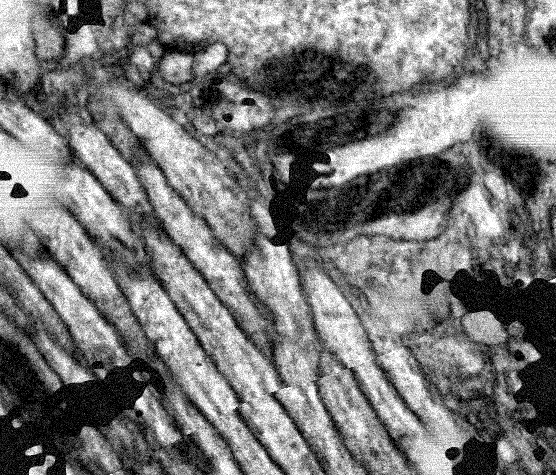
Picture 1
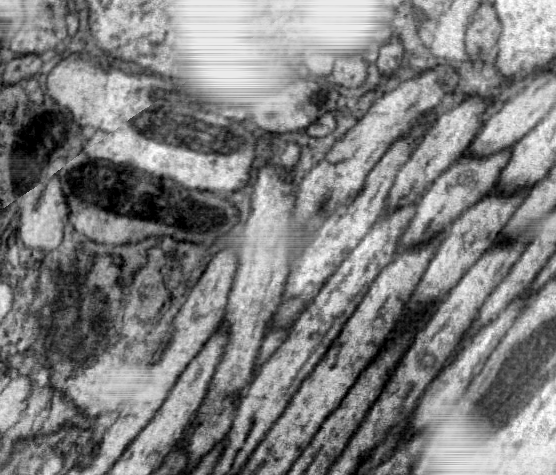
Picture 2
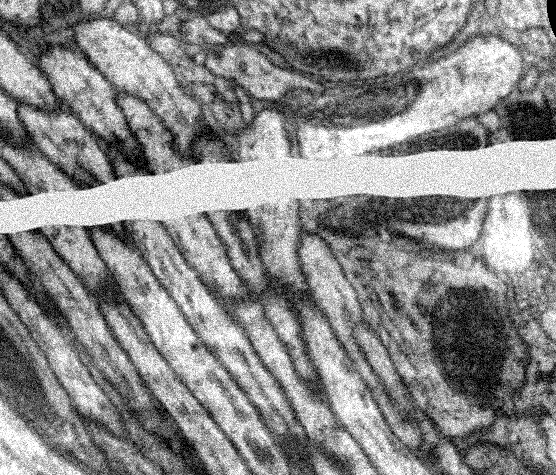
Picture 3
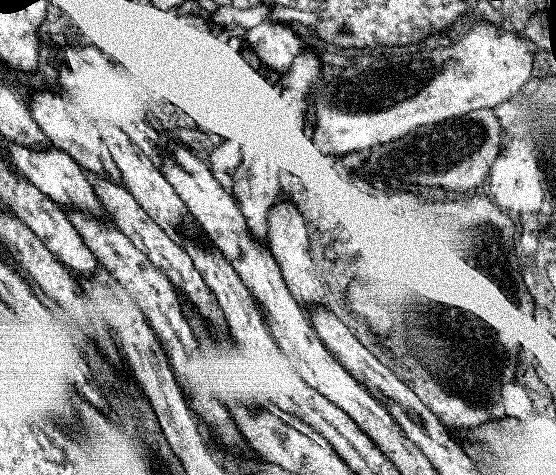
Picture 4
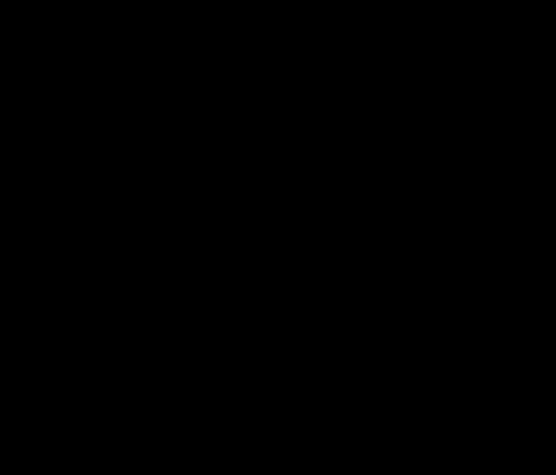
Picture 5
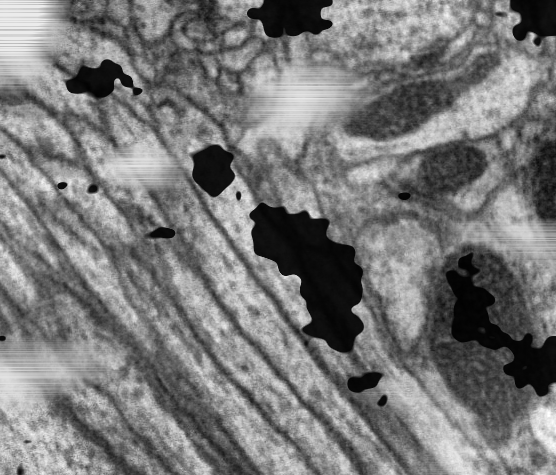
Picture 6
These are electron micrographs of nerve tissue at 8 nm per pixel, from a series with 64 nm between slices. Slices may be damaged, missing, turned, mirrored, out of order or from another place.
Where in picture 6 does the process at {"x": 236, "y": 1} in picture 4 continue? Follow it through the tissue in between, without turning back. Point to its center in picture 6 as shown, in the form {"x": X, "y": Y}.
{"x": 238, "y": 35}

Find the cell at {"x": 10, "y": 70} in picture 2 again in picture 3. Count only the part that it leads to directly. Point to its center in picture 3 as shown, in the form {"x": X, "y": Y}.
{"x": 535, "y": 39}

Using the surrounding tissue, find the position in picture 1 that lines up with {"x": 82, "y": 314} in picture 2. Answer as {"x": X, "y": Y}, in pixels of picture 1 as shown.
{"x": 447, "y": 311}

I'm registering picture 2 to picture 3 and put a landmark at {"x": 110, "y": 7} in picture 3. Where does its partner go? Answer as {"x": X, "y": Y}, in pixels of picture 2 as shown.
{"x": 430, "y": 48}

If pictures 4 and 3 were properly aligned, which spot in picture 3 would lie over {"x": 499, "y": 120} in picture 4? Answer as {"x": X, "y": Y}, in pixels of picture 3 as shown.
{"x": 490, "y": 129}

